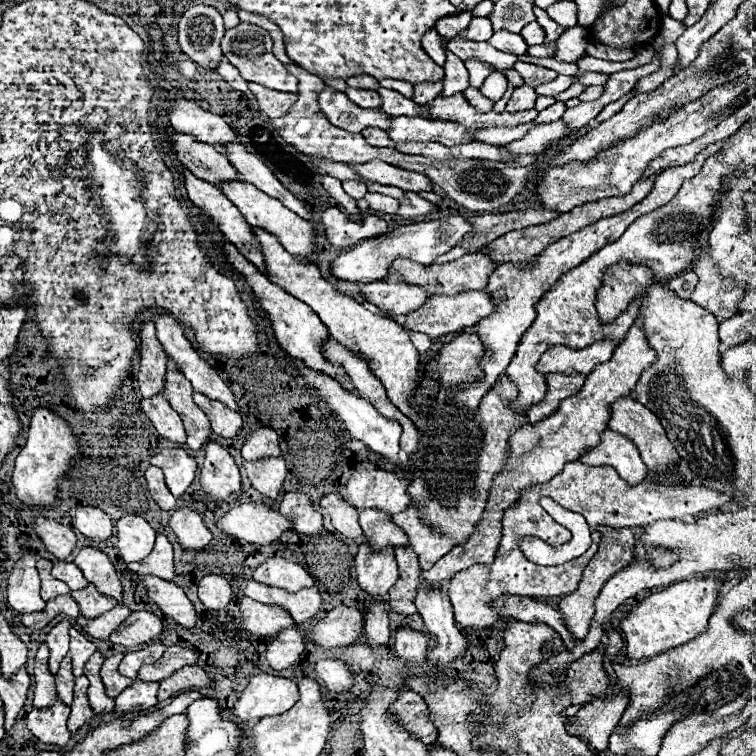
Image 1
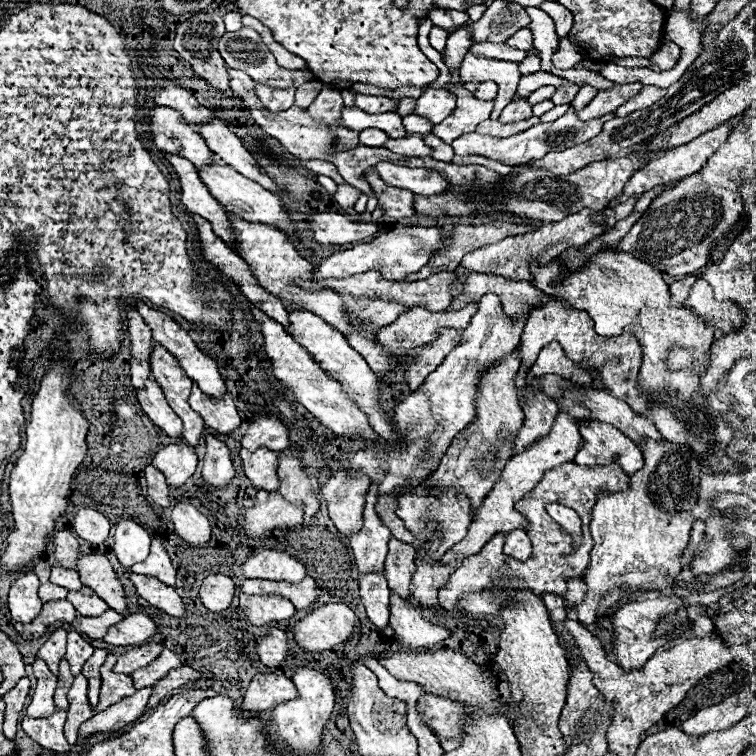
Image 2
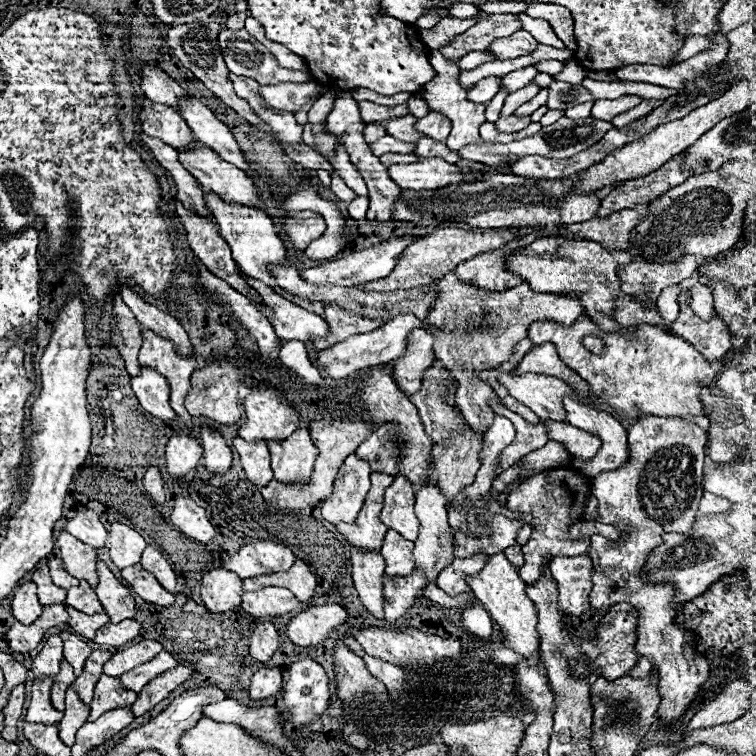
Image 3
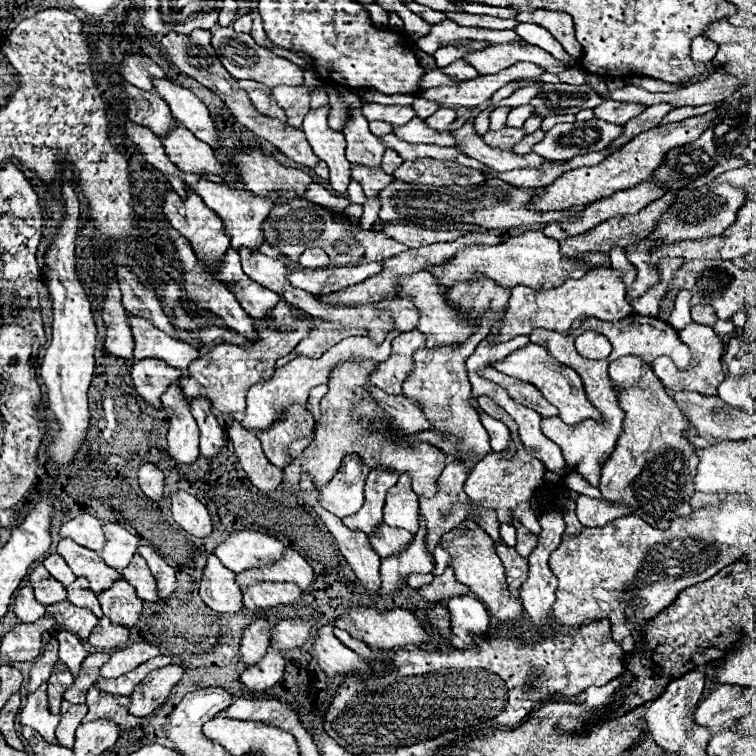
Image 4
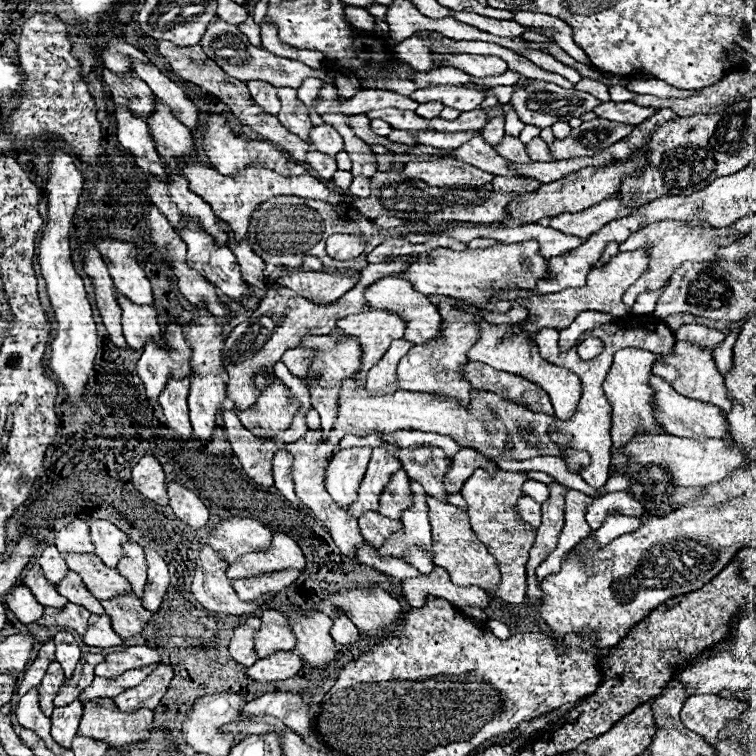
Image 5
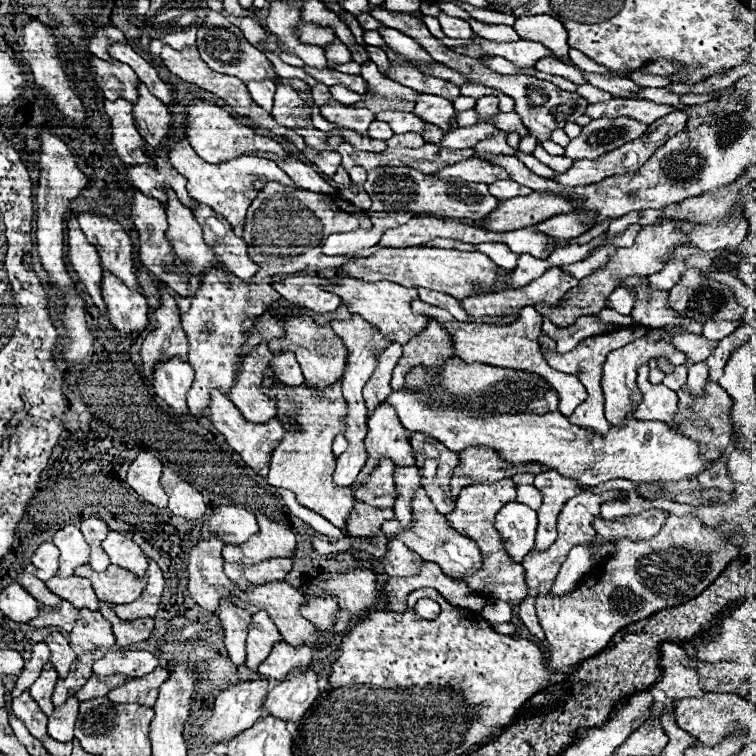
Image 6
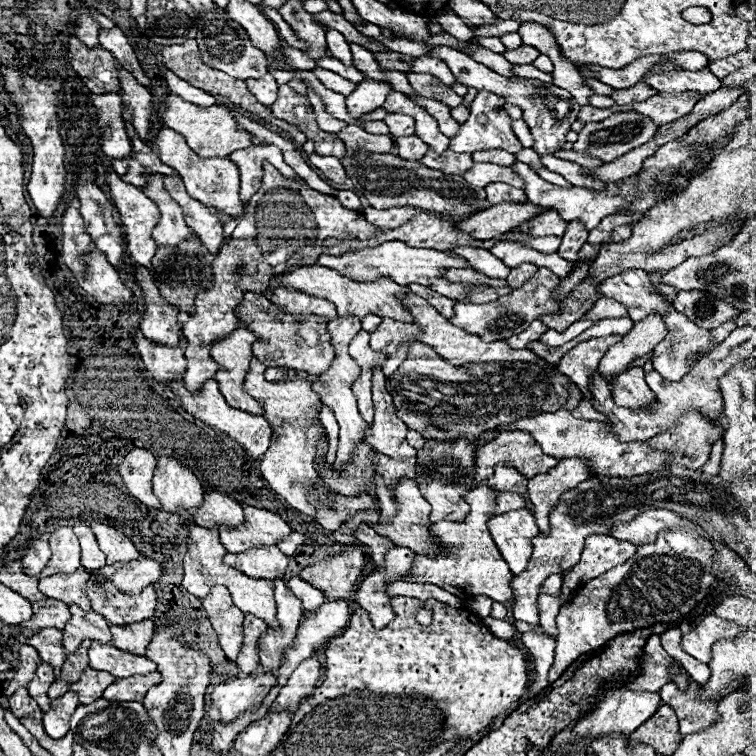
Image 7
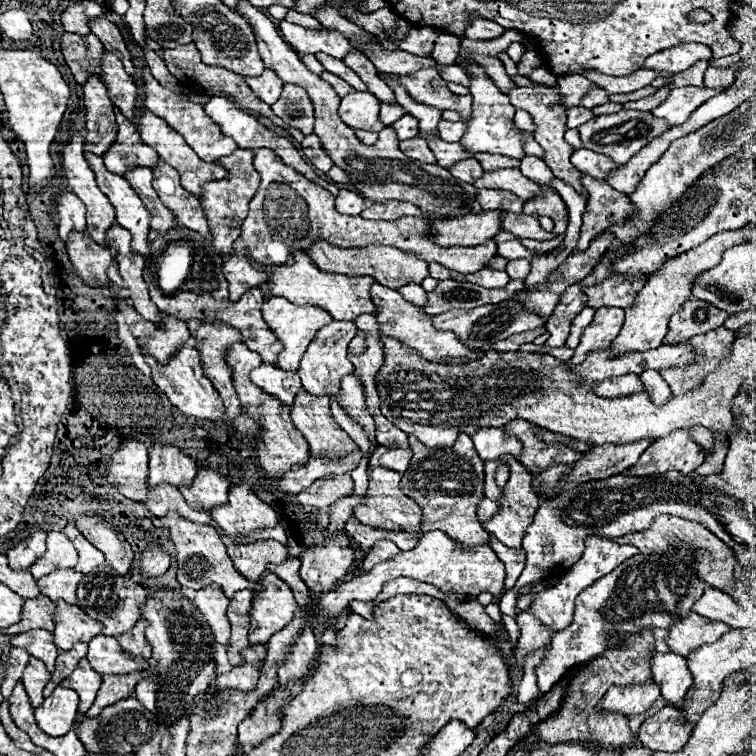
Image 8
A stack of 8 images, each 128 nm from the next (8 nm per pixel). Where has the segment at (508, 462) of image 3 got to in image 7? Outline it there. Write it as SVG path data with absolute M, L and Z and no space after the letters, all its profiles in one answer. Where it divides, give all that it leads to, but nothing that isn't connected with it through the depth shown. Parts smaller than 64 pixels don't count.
M480 486L470 490L464 500L470 504L470 512L466 516L464 522L450 522L450 520L442 520L438 524L432 524L430 530L436 538L440 538L440 542L444 544L444 548L452 550L452 566L446 566L446 556L422 556L416 554L412 572L408 580L416 580L416 582L428 582L428 584L436 584L440 588L444 588L446 592L458 596L458 598L474 598L478 594L488 596L496 602L510 602L514 598L514 590L510 586L514 574L510 572L508 564L504 562L504 558L500 556L490 532L488 532L488 520L490 516L496 512L496 498L498 498L498 490L492 490L490 486Z

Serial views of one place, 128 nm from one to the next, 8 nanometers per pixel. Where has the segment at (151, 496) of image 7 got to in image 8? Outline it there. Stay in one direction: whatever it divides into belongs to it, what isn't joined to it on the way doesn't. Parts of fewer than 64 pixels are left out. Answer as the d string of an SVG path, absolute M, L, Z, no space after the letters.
M126 442L106 466L108 482L130 500L144 502L148 498L148 448L142 442Z

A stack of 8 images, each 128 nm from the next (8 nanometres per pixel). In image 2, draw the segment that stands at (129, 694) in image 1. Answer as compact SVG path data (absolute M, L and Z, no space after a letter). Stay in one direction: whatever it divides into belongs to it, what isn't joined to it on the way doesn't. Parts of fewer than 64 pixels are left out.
M150 686L148 688L140 688L132 696L126 696L120 702L112 704L108 710L94 714L90 720L86 720L80 726L80 740L90 736L90 734L94 734L94 732L106 732L106 734L108 732L116 732L122 726L138 720L144 714L146 706L148 706L150 692L152 692Z

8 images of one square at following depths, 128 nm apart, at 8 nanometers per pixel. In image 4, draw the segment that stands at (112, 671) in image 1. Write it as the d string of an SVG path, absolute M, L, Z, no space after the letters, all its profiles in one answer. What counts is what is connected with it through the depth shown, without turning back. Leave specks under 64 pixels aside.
M90 688L86 694L86 704L88 714L84 716L84 722L114 720L120 730L132 730L140 724L138 716L128 714L130 696L104 696L104 692L96 692L96 688Z

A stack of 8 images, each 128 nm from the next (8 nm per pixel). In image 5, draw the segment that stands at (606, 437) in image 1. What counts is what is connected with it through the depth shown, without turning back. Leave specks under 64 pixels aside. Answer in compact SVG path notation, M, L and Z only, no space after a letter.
M484 322L484 324L480 324L480 330L482 330L482 336L472 346L472 350L468 354L468 358L472 362L484 362L484 364L488 364L488 366L492 366L496 370L510 372L510 374L516 374L516 376L532 380L534 384L538 384L540 388L544 388L548 392L550 402L554 406L554 416L556 418L570 420L574 416L578 400L580 400L580 394L582 394L580 378L574 372L568 372L566 368L558 368L554 364L548 364L540 356L538 346L536 346L536 342L530 336L526 336L526 334L506 336L510 332L510 326L492 326L492 324Z

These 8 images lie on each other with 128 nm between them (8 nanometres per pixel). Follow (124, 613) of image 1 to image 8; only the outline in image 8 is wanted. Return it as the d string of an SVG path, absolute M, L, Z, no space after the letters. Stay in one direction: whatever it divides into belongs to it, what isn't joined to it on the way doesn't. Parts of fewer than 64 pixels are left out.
M42 594L32 600L26 600L24 610L22 610L22 620L20 620L20 624L16 624L18 632L20 632L20 626L24 626L26 630L38 630L38 628L52 630L52 628L56 628L54 610L56 610L56 604Z

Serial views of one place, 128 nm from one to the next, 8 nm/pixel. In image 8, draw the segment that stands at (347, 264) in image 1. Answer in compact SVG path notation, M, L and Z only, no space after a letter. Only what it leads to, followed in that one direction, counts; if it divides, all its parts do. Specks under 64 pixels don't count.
M272 296L262 304L262 316L268 322L268 326L272 328L272 332L280 338L280 342L284 344L284 350L278 356L278 366L284 370L298 370L300 358L304 356L308 344L314 340L316 332L324 326L332 322L332 316L328 316L328 312L324 312L322 308L316 306L298 306L292 304L288 300L284 300L282 296Z

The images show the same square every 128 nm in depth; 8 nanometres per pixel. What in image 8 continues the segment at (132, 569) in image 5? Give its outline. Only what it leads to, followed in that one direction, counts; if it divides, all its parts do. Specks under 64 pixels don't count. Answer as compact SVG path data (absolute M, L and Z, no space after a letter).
M82 516L76 520L76 528L106 554L108 566L112 566L118 574L128 574L128 568L134 560L134 552L126 538L118 534L110 524L98 520L96 516Z

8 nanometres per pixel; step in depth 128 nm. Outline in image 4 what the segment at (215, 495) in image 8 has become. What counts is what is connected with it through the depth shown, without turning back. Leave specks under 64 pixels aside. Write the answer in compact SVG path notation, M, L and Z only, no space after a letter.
M238 530L232 532L214 554L226 568L240 574L248 568L258 568L260 564L274 564L276 560L282 560L284 550L286 546L272 536L254 530Z

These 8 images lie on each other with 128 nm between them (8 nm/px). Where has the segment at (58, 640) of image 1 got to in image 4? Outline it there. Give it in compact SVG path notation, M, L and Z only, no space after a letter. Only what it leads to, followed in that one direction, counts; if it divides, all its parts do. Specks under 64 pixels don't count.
M52 638L52 640L44 646L40 658L34 662L34 666L32 666L32 670L30 670L28 692L34 692L40 684L44 684L44 682L48 680L54 664L56 664L56 660L58 660L58 640Z

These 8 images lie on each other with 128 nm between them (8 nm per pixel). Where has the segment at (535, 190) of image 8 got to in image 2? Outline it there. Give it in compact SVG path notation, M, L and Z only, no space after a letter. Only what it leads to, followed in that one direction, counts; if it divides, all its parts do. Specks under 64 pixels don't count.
M378 162L374 166L378 176L384 180L384 184L410 190L418 196L434 196L446 190L446 178L440 172L426 170L426 168L408 168L408 166L396 166L390 162Z

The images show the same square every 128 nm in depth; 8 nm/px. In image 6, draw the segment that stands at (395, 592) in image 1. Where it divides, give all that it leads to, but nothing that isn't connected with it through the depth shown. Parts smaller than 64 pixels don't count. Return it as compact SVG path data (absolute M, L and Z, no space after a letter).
M356 502L348 520L348 534L374 538L380 532L382 522L392 520L392 518L394 518L392 508L374 508L364 502Z

